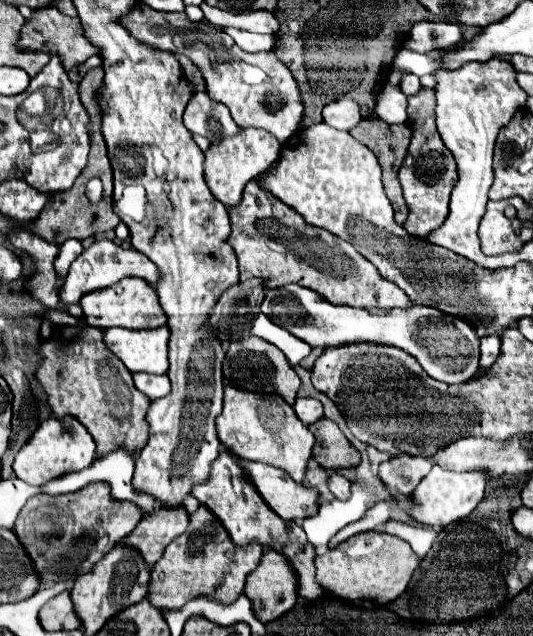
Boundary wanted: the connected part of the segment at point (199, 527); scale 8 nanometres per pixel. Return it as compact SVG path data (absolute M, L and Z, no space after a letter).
M200 505L190 515L188 529L166 547L162 559L152 567L148 599L158 609L178 609L196 595L210 595L224 603L232 603L242 593L246 575L260 563L262 553L264 547L258 541L246 547L234 545L222 521Z

